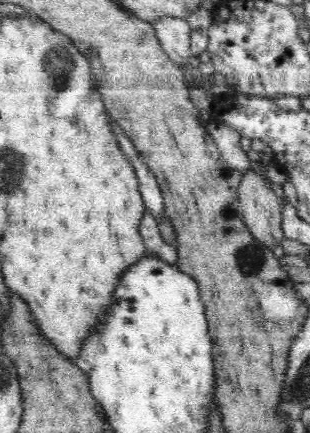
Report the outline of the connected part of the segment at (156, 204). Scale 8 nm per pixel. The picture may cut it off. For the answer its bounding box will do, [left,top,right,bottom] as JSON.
[113,120,165,219]

